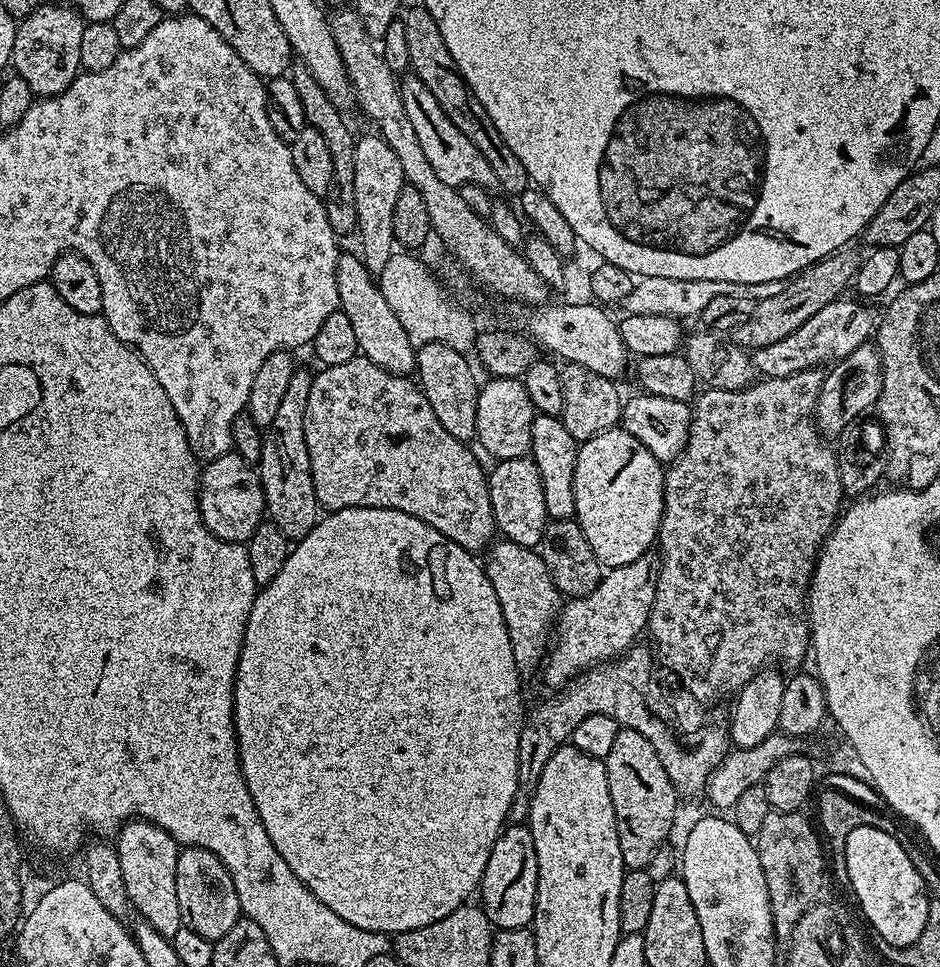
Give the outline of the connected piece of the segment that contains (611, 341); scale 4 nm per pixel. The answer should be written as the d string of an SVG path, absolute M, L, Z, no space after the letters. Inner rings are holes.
M545 302L535 305L532 312L524 320L523 331L535 340L541 349L544 348L553 357L561 356L561 361L578 366L586 366L586 370L594 370L594 374L602 374L606 378L616 380L630 368L630 353L622 342L619 323L607 316L599 303L588 304L552 304Z

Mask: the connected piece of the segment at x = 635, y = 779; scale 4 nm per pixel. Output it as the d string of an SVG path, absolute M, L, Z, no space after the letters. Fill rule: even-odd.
M621 728L614 747L604 760L606 782L610 786L610 802L614 802L614 818L618 826L618 846L622 846L625 869L647 869L654 854L665 845L676 820L676 787L670 782L654 746L638 734L638 730Z

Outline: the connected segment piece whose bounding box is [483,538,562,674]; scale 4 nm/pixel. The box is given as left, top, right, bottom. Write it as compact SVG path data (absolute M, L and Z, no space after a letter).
M500 538L487 549L487 556L488 560L483 561L484 573L490 578L490 586L494 586L494 594L498 594L498 606L502 606L502 618L510 634L510 650L514 650L516 668L522 674L535 668L537 671L550 640L550 629L562 607L560 591L554 586L550 570L546 570L546 562L542 562L536 548L518 546Z

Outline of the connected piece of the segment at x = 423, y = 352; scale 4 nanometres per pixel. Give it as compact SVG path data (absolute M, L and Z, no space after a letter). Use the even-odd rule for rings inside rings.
M430 342L419 345L416 349L415 375L420 376L418 387L423 392L426 402L430 402L430 410L442 422L442 427L454 438L469 442L476 439L478 426L478 394L480 384L468 365L469 357L465 353L454 350L454 346L446 346L442 342Z

